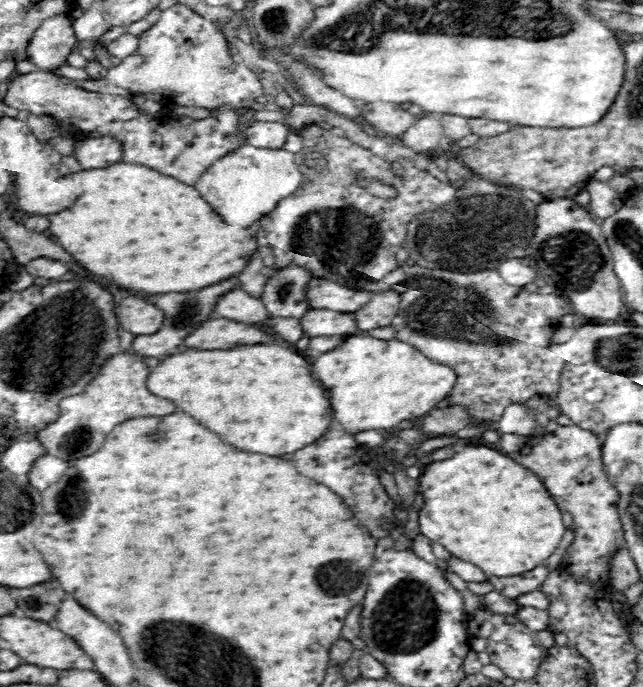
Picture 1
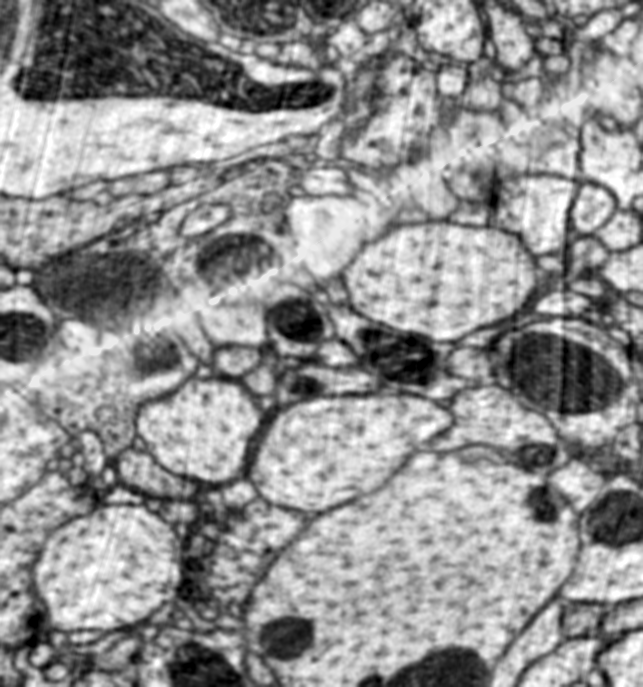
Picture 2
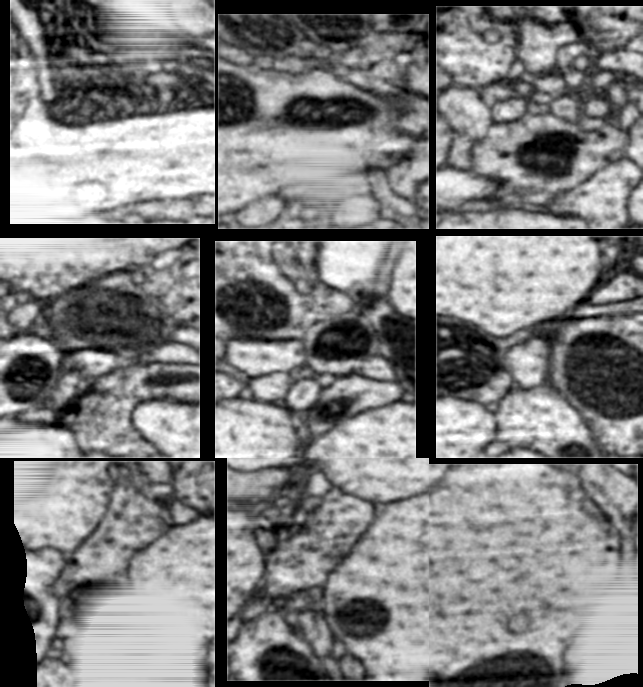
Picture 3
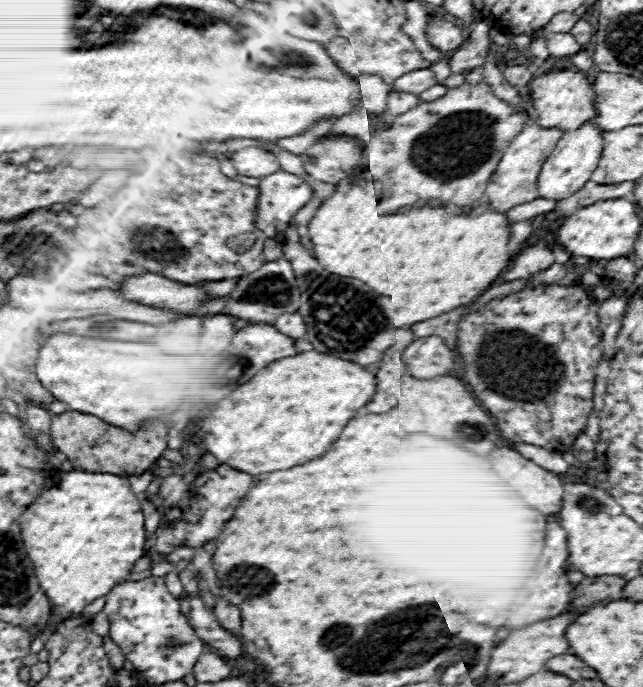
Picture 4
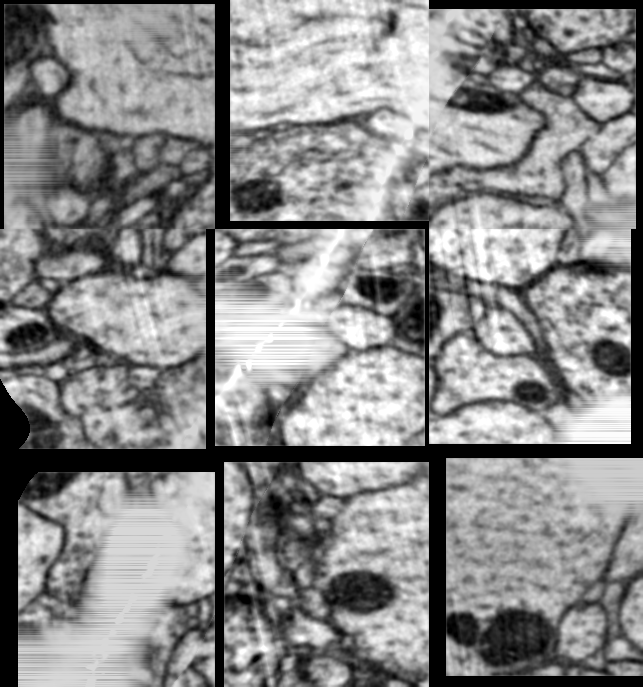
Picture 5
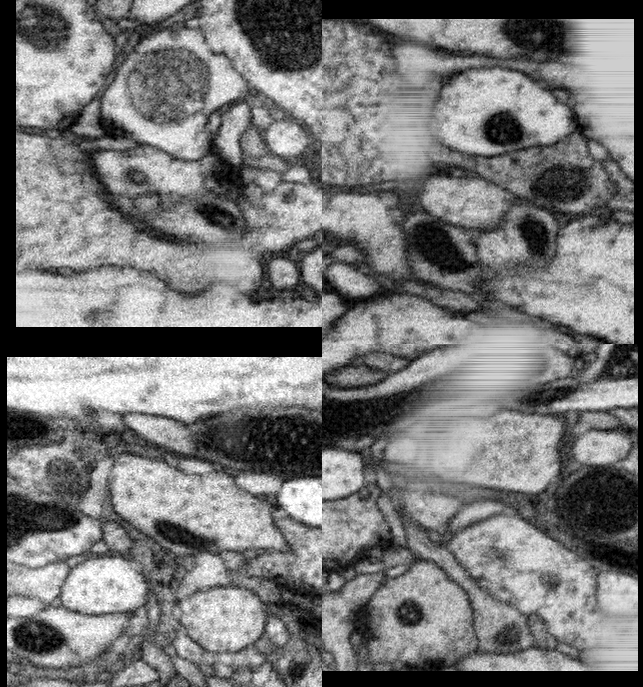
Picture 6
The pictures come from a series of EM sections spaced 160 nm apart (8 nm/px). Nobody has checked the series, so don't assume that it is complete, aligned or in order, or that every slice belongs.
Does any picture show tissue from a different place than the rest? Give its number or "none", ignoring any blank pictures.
6

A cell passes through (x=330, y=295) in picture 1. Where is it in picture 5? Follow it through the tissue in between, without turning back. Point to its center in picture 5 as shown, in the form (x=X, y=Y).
(x=201, y=254)

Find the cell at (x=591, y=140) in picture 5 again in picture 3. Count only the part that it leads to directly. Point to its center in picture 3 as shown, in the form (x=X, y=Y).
(x=601, y=201)

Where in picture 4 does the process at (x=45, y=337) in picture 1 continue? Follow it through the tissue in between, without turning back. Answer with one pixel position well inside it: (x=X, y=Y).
(x=531, y=358)

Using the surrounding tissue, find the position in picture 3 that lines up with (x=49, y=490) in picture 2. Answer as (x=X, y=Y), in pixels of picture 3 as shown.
(x=118, y=520)

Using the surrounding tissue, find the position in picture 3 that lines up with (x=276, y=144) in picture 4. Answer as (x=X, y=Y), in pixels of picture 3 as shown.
(x=382, y=195)

